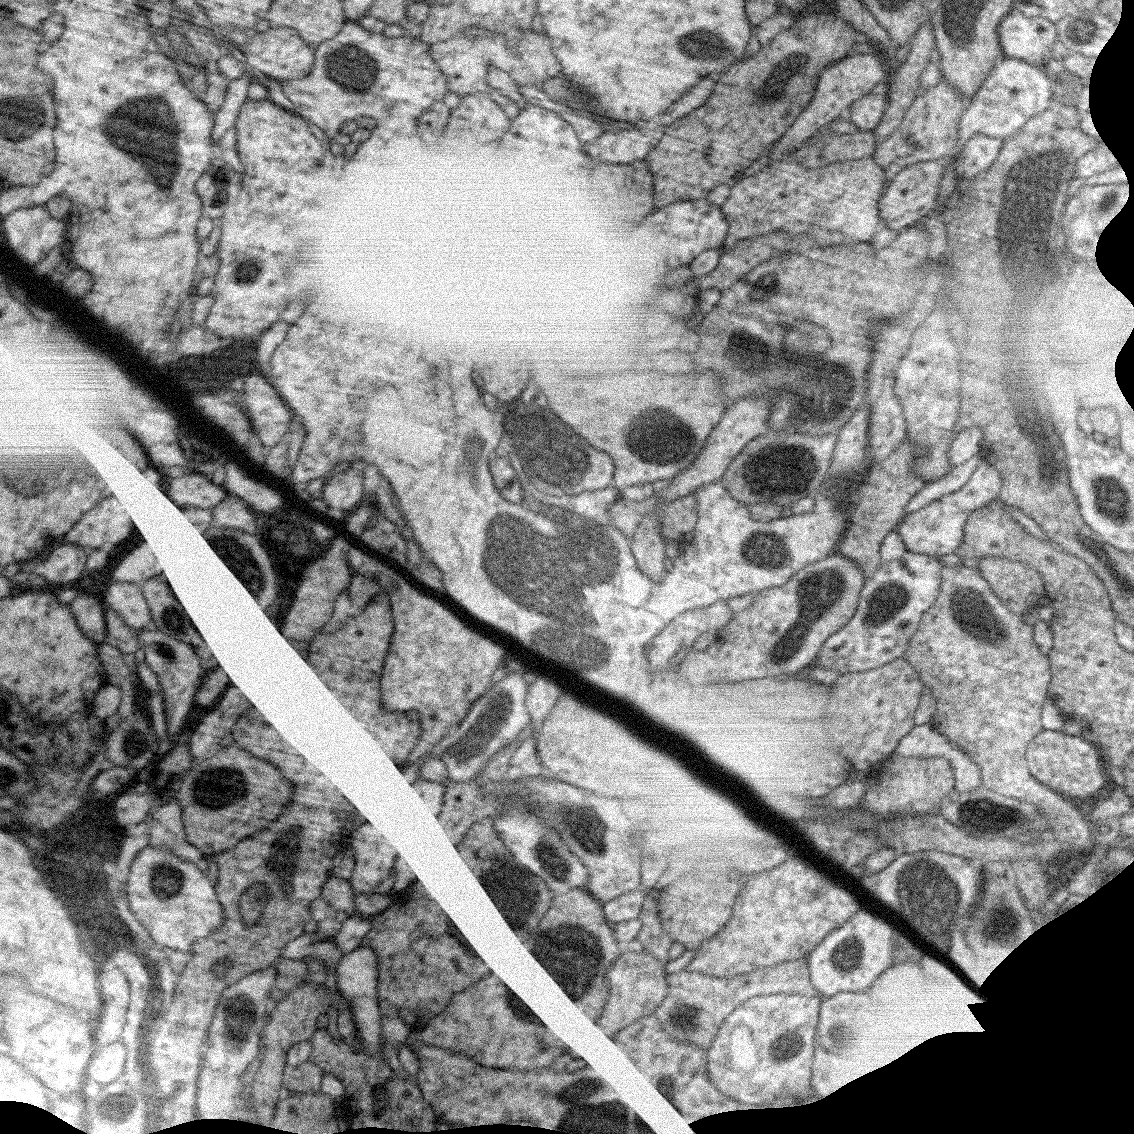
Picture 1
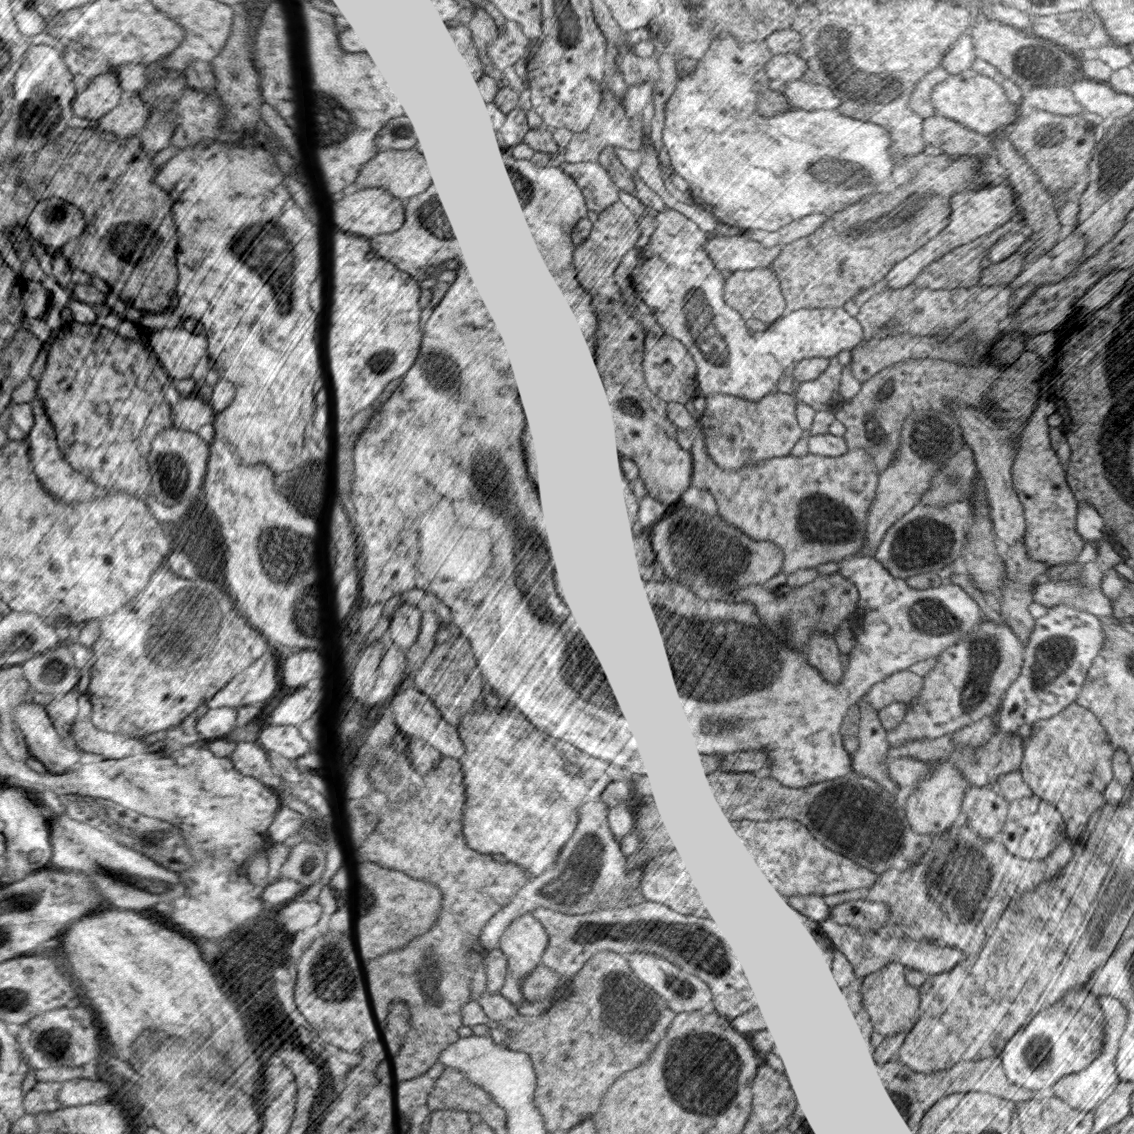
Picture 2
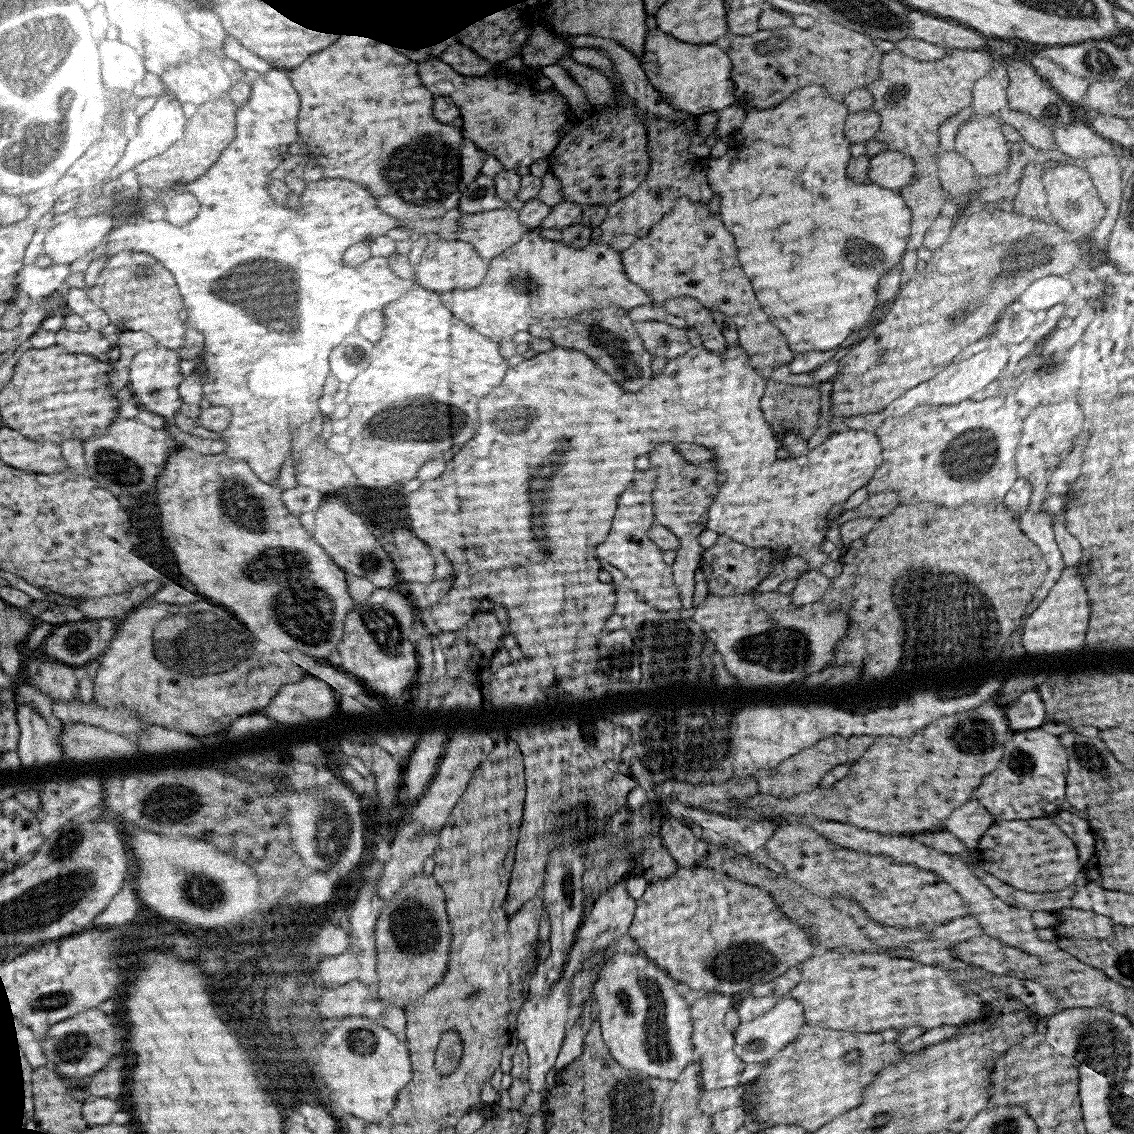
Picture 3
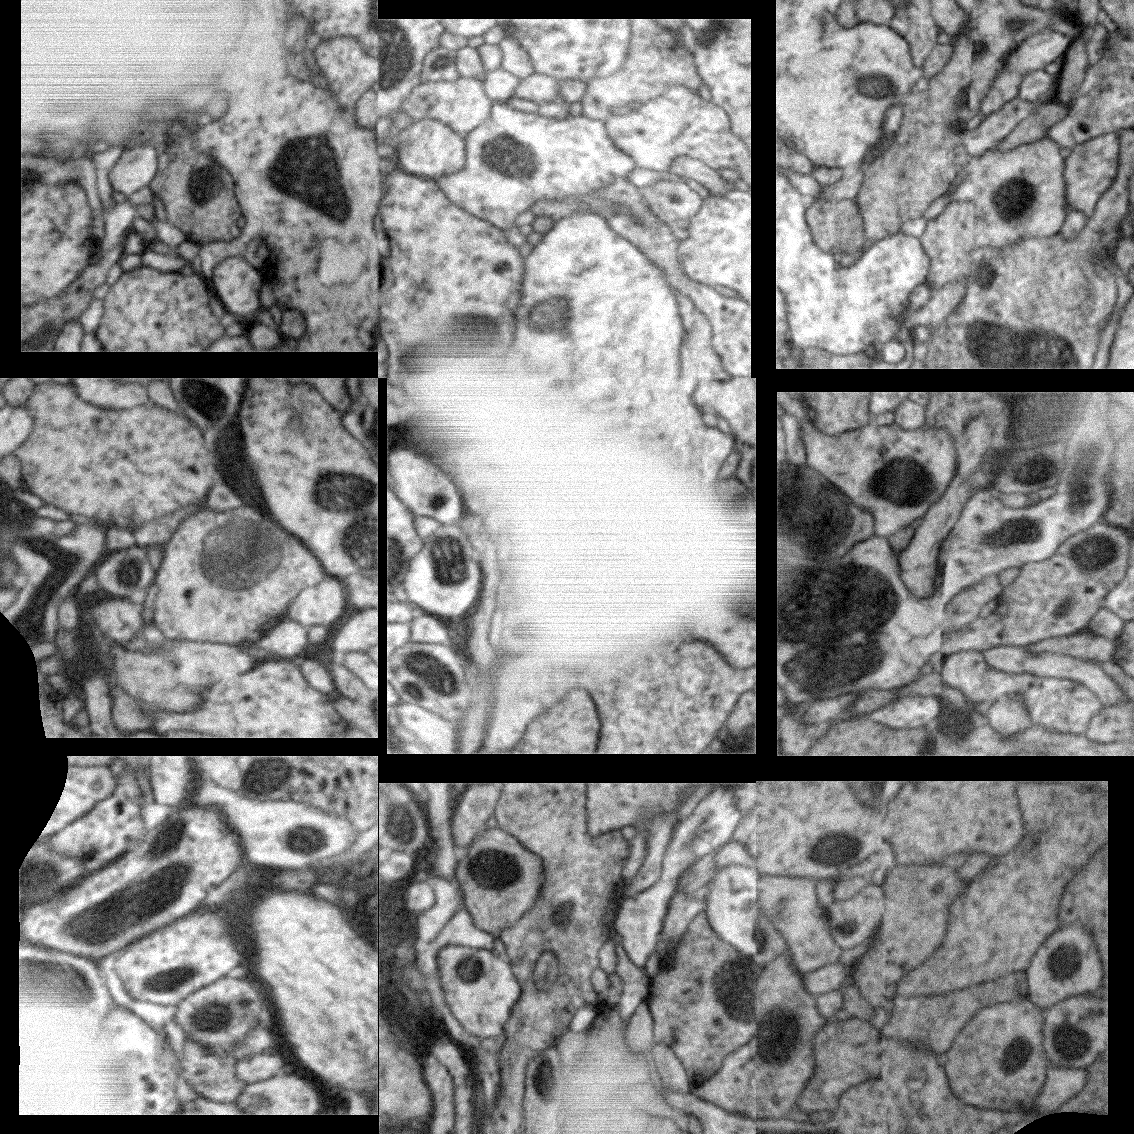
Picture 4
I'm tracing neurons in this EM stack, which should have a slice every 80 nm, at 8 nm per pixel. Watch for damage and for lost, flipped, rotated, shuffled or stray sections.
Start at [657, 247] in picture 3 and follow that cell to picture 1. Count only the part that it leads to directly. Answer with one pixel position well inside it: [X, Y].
[465, 61]

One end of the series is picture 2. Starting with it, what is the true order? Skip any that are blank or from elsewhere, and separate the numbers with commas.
2, 1, 4, 3

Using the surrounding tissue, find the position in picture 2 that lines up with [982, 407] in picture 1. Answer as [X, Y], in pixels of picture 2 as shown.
[1089, 499]

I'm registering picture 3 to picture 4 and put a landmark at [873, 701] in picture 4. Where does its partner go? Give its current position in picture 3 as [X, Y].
[707, 802]

